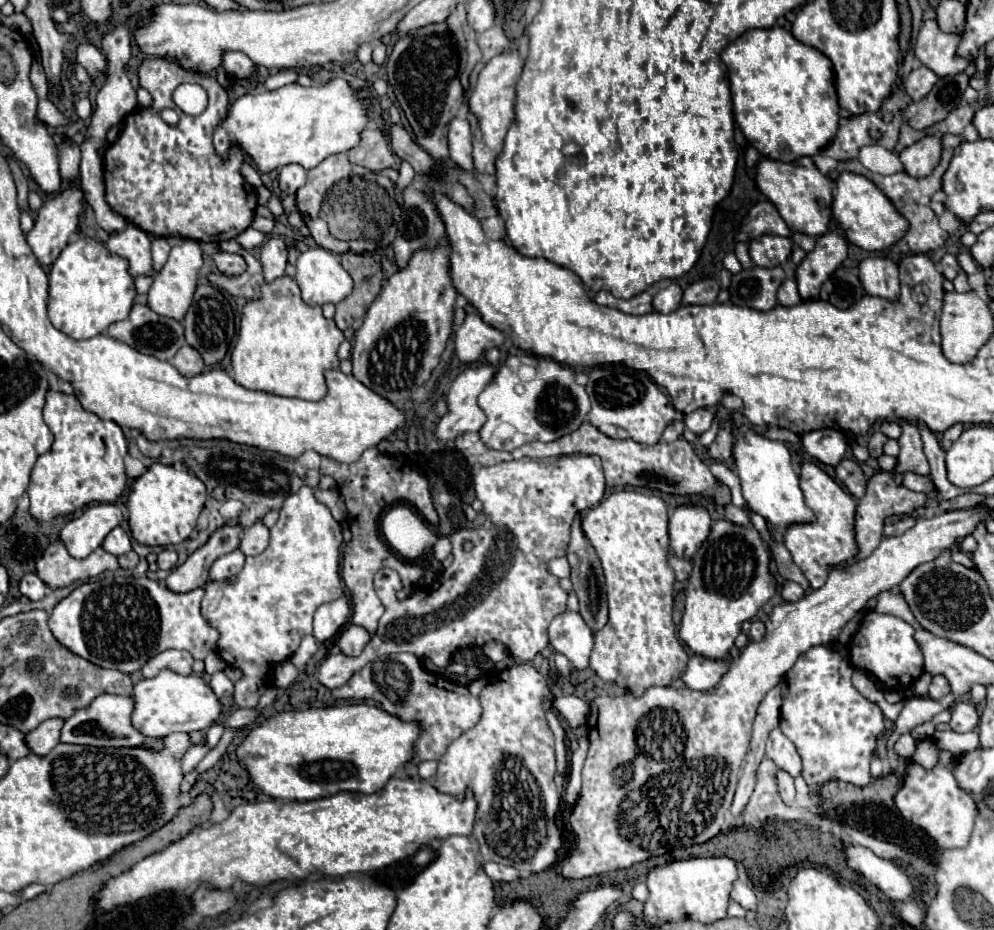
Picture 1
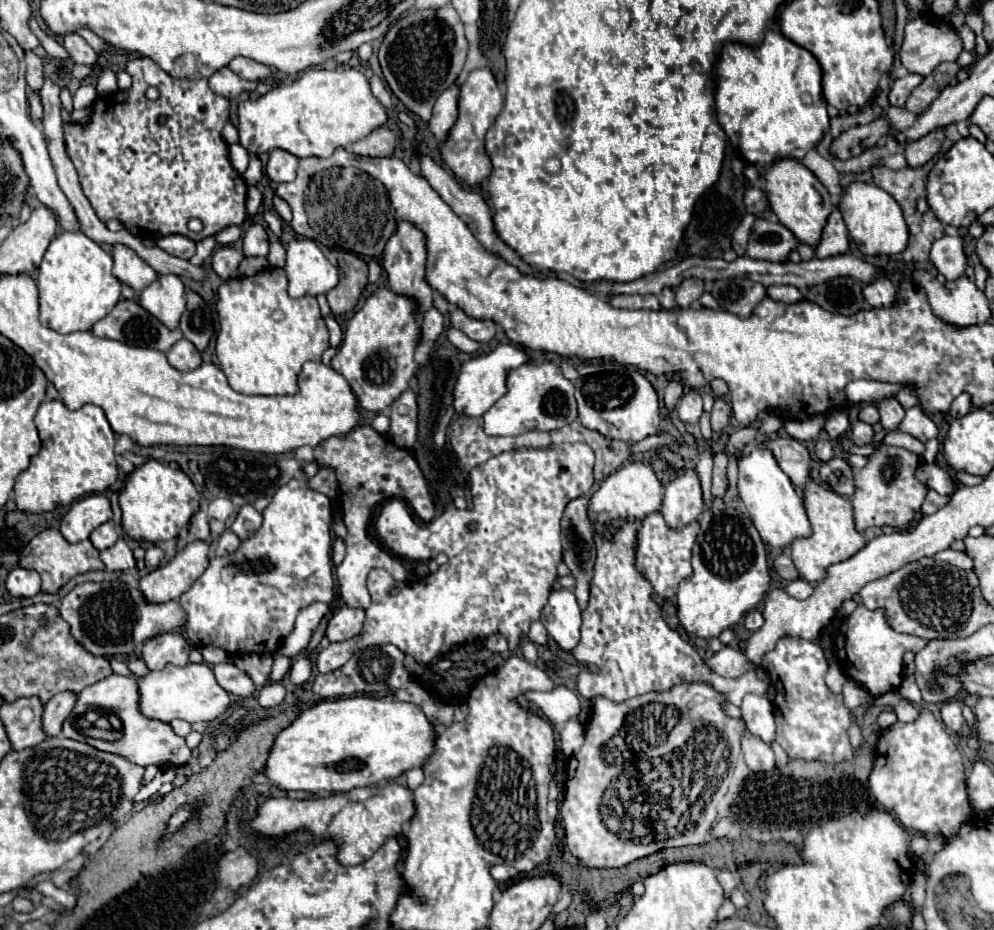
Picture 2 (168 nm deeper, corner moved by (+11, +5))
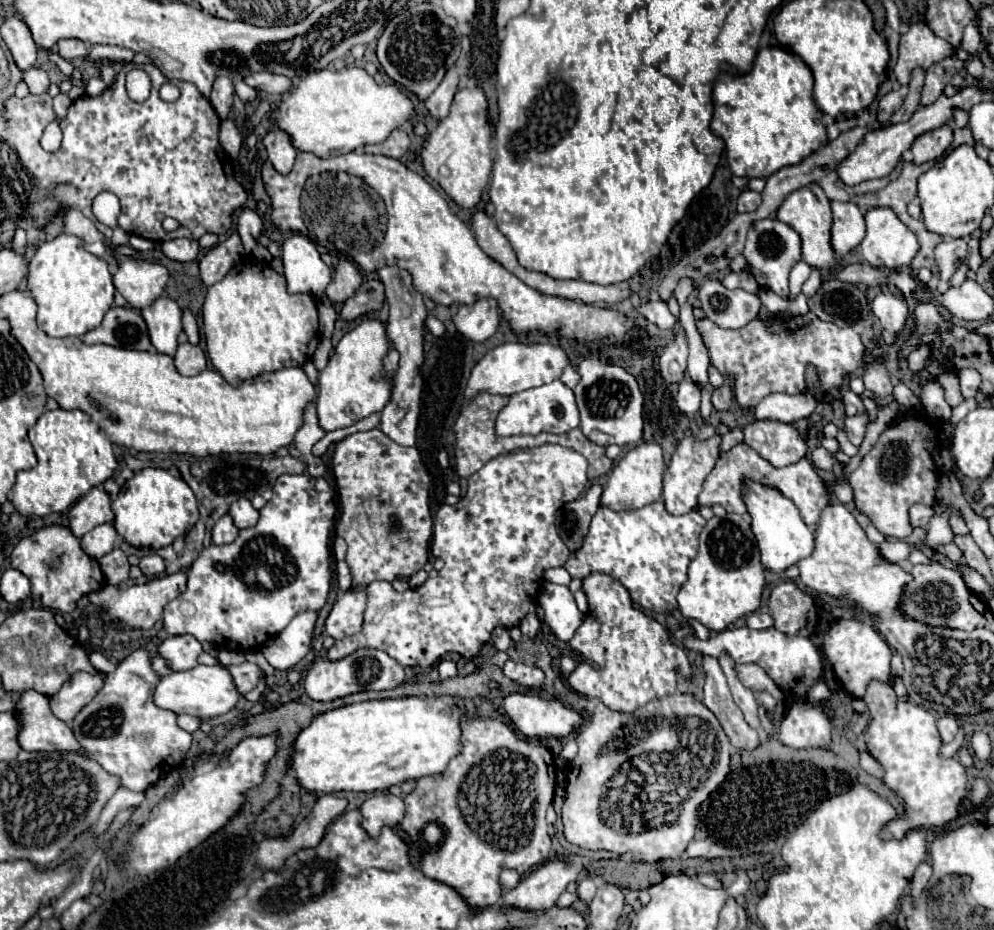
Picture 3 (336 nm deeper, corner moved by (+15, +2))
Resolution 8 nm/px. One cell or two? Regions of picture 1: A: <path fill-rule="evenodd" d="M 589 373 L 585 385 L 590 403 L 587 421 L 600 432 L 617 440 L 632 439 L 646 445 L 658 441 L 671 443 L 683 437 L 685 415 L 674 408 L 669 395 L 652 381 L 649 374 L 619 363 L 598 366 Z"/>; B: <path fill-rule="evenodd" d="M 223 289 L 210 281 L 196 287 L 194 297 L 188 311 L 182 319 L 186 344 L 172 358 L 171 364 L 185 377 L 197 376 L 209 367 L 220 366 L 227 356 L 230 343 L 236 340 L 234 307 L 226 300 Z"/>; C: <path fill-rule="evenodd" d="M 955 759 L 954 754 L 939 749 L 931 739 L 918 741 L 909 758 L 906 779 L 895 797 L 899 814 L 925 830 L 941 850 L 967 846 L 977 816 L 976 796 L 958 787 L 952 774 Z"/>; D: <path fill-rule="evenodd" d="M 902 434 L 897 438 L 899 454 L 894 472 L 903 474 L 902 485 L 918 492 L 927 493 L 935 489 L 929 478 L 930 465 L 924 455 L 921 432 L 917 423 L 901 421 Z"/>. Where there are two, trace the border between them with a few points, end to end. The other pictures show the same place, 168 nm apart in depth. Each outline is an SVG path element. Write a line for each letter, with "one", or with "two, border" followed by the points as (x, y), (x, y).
A: two, border (682, 421), (672, 421), (663, 430), (660, 436), (661, 440)
B: two, border (186, 343), (199, 353), (207, 367)
C: two, border (940, 749), (938, 761), (930, 770), (911, 760), (909, 761)
D: two, border (902, 473), (912, 471), (928, 477)

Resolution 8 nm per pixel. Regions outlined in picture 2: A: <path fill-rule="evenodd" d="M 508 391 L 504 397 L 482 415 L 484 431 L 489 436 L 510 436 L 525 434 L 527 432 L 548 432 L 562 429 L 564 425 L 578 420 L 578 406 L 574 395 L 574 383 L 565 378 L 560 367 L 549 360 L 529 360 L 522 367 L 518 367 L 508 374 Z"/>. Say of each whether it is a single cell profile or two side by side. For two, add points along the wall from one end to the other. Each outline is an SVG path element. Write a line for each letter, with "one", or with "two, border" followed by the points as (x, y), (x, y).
A: one

